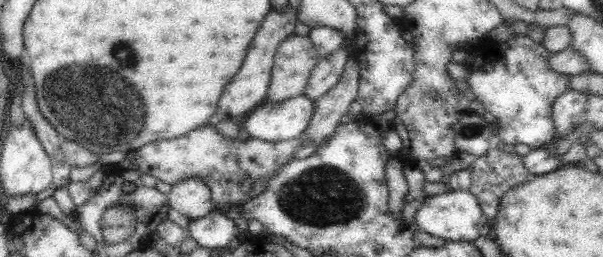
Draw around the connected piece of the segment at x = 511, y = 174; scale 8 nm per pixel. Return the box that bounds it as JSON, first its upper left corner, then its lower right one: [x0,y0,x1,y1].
[468,144,536,220]

